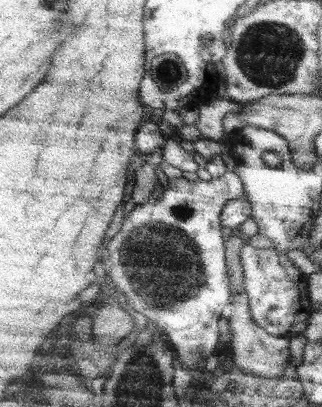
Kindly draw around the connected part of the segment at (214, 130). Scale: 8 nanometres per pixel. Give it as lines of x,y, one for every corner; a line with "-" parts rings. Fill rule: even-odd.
216,97
214,100
200,105
199,117
195,122
197,129
201,132
201,137
207,140
213,139
228,143
227,131
225,130
225,119
233,113
241,113
243,104
230,100
228,97

